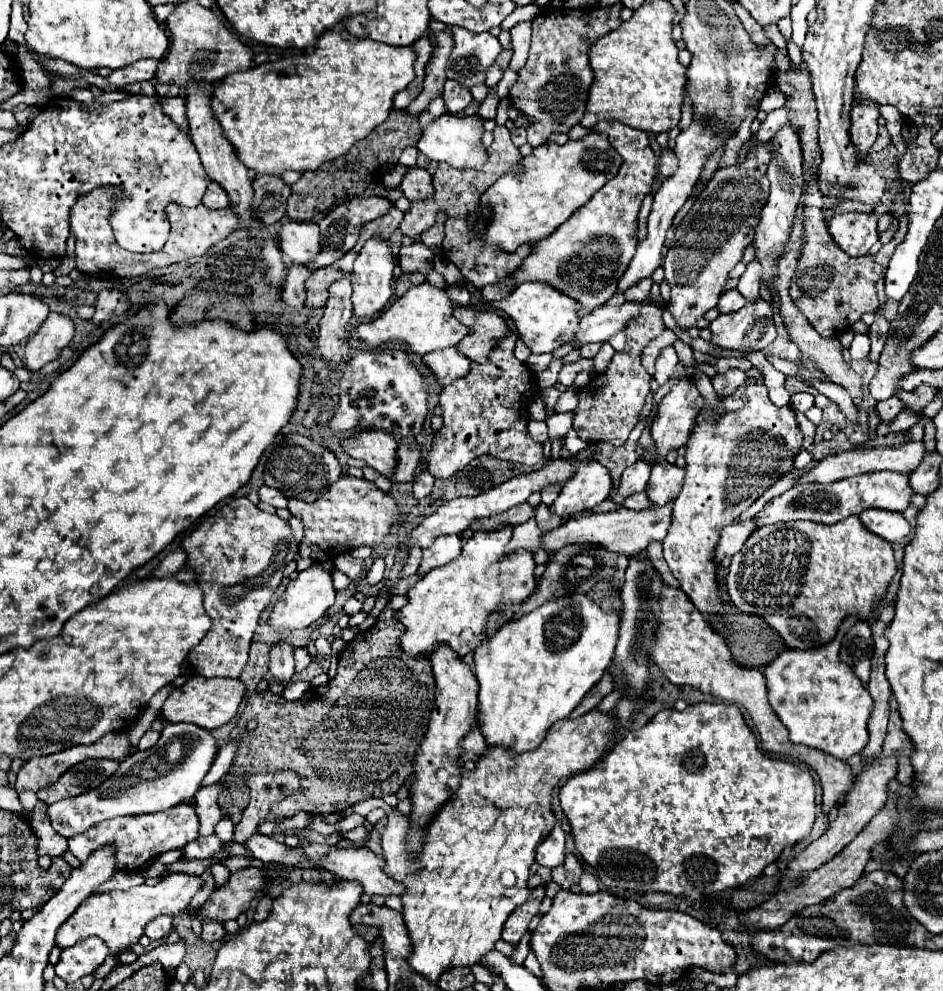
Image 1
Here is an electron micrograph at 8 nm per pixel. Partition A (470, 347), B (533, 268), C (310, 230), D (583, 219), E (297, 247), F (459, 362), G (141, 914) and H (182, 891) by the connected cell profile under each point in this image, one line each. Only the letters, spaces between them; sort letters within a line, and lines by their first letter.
A
B D
C E
F
G H

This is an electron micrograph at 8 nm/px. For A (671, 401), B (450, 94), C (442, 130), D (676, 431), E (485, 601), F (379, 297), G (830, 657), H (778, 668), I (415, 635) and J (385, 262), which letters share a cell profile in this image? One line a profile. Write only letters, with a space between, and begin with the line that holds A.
A D
B
C
E I
F J
G H

